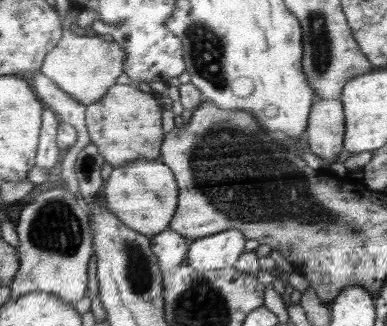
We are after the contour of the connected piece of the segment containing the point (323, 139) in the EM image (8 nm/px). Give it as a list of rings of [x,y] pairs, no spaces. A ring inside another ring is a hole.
[[[316,99],[312,104],[308,130],[308,150],[332,163],[336,153],[342,151],[344,139],[343,101],[340,99]]]

